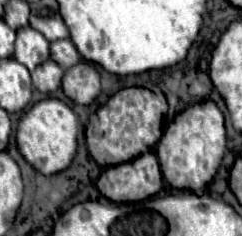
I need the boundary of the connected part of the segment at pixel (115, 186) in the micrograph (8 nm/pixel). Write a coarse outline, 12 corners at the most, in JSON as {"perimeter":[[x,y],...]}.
{"perimeter":[[155,153],[109,167],[97,189],[113,203],[153,197],[163,177]]}

